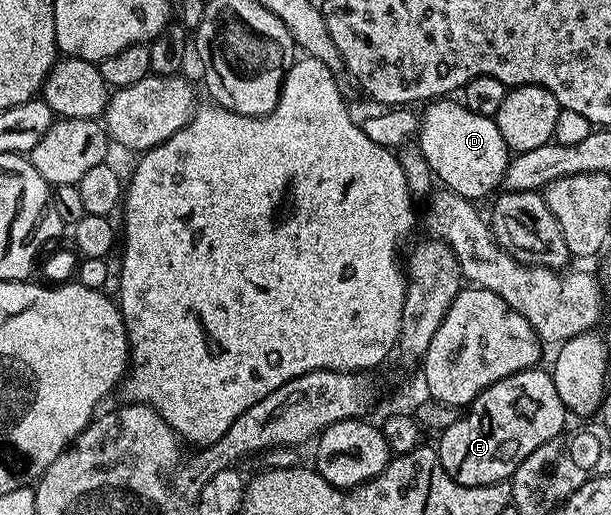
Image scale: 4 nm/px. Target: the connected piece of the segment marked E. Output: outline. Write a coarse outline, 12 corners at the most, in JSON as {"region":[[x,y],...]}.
{"region":[[553,373],[492,384],[436,442],[465,486],[513,478],[567,429]]}

